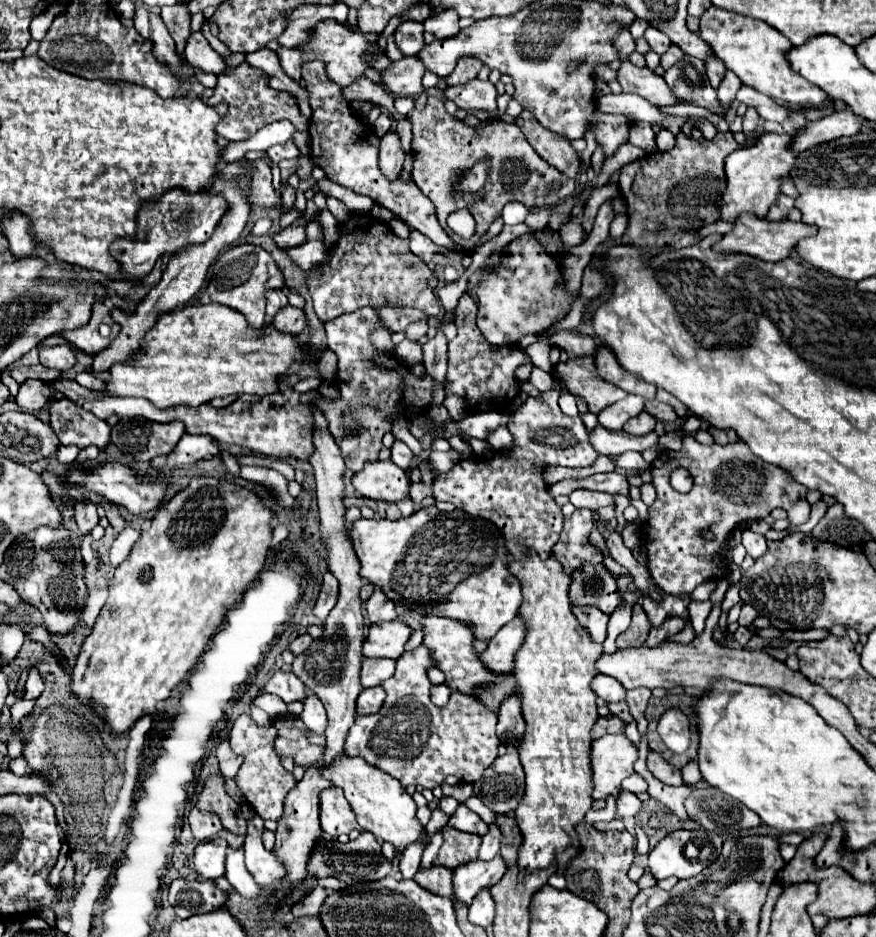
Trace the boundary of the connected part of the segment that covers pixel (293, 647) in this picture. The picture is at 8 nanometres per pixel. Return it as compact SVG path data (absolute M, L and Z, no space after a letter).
M306 633L306 635L298 635L292 643L290 643L290 651L294 653L294 655L300 655L300 653L304 653L310 645L312 645L312 637Z

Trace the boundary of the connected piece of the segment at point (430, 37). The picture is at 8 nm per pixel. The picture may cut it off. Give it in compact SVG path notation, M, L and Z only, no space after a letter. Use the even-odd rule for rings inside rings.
M452 9L448 11L440 11L438 15L432 15L424 21L424 41L426 45L434 43L436 39L448 39L454 37L460 27L458 27L458 13L454 13Z

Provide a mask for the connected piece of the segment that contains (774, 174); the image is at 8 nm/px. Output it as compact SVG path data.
M764 133L758 137L758 141L748 149L738 149L730 157L726 157L726 195L722 197L722 219L734 221L740 213L752 213L756 217L766 217L770 205L780 195L780 183L782 179L790 177L790 169L794 167L794 161L798 153L792 149L794 135L778 135L778 133Z

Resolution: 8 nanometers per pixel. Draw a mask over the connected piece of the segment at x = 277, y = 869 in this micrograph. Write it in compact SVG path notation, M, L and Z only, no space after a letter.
M254 815L248 821L244 853L246 853L246 869L252 873L254 881L262 887L274 887L282 877L286 877L286 867L262 845L262 831L264 819Z

